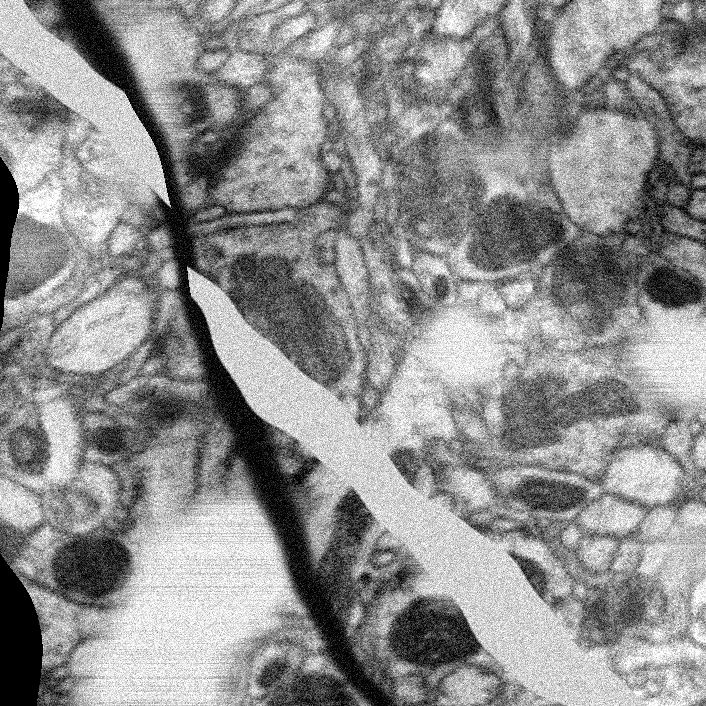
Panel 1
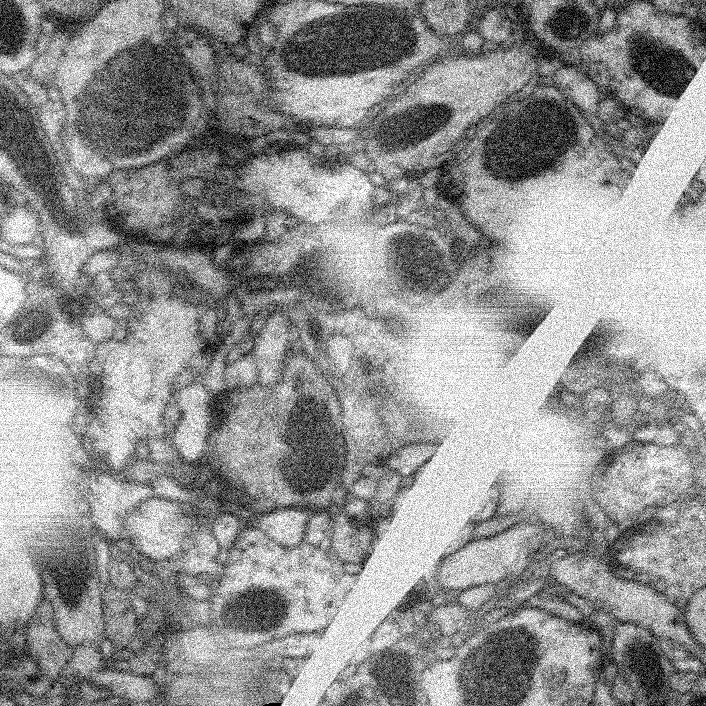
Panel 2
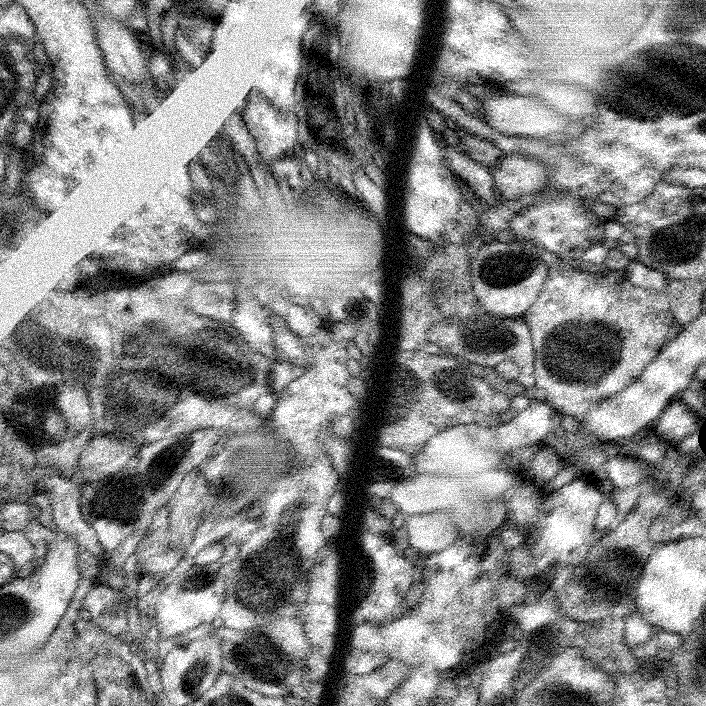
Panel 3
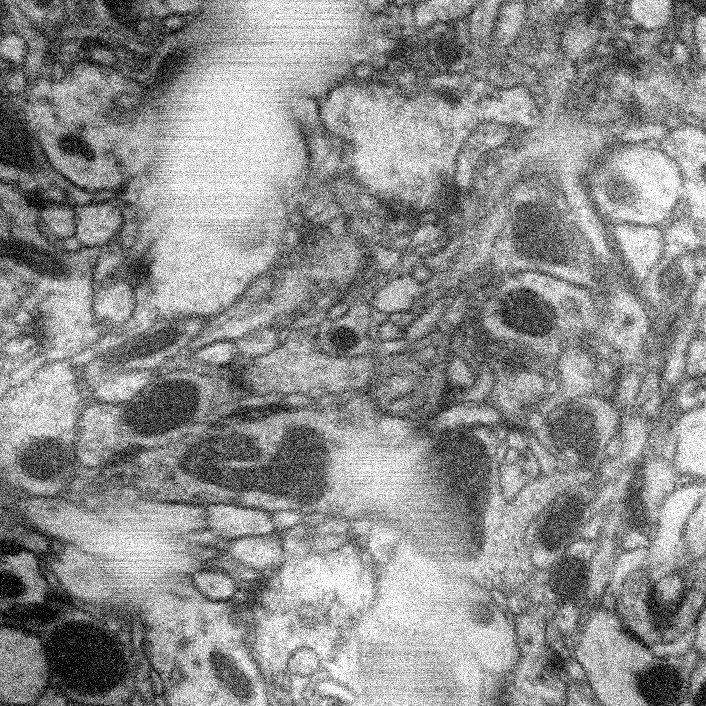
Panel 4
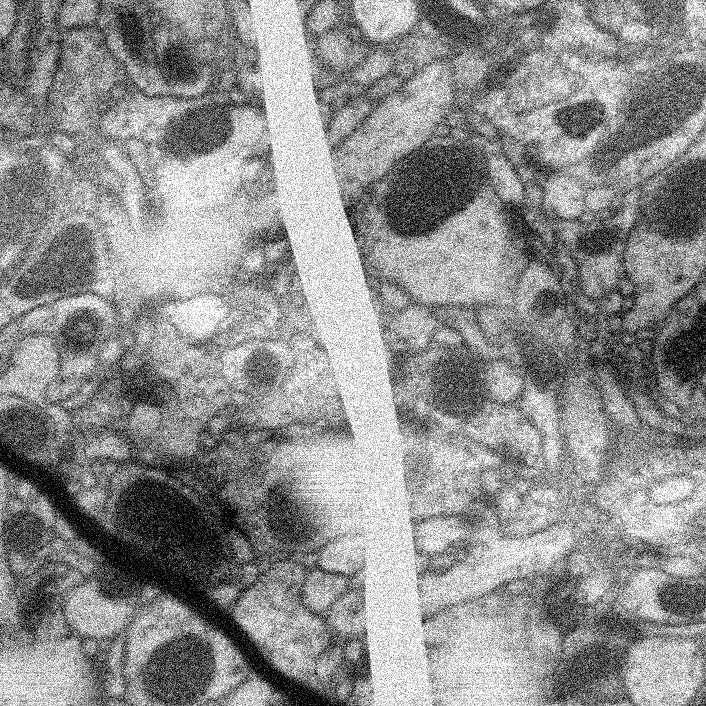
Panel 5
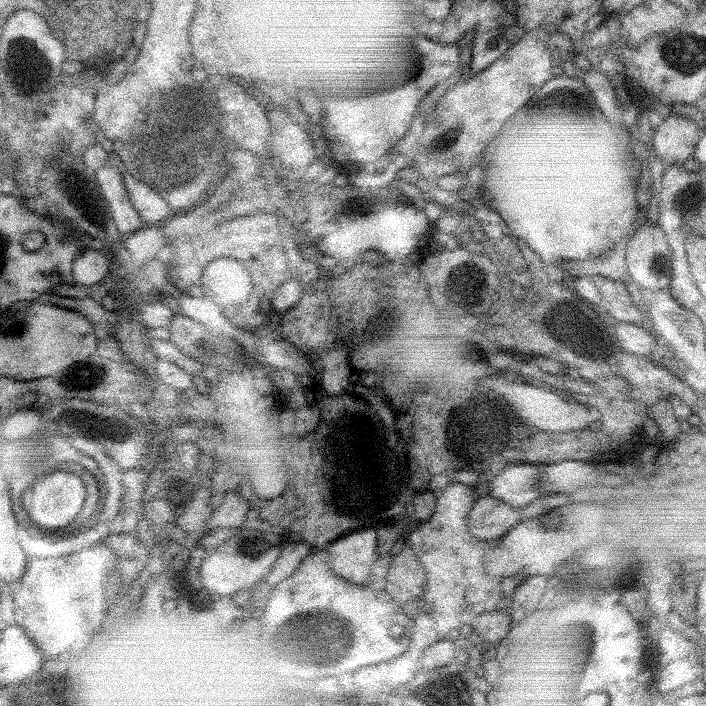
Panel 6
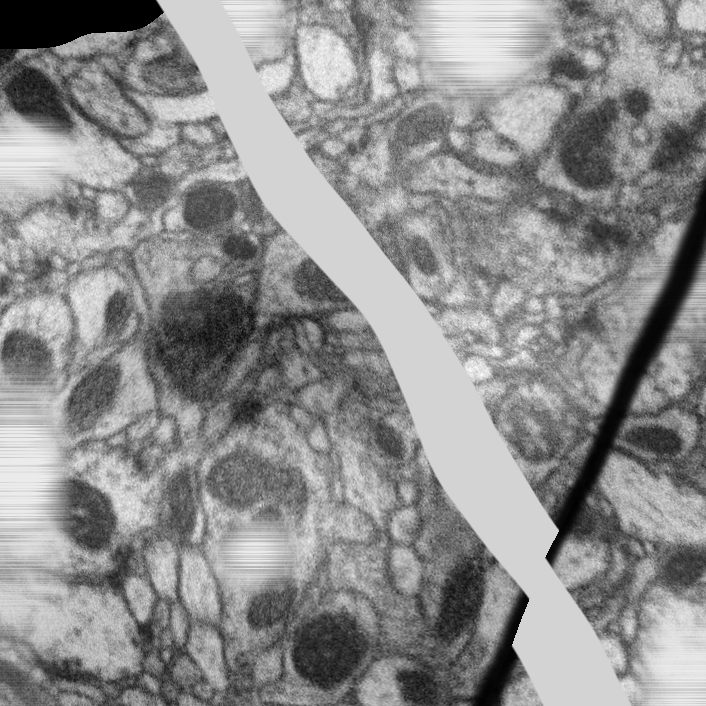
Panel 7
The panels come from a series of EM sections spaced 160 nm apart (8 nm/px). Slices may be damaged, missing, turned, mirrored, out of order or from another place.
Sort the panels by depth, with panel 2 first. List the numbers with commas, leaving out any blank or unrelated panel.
2, 6, 5, 4, 7, 3, 1

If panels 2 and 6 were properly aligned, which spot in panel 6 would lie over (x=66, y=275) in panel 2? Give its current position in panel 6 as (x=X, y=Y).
(x=131, y=314)

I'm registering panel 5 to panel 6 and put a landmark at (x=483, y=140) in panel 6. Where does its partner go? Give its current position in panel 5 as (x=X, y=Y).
(x=348, y=198)

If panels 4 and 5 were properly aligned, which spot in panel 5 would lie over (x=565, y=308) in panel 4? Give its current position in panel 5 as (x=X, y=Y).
(x=46, y=330)

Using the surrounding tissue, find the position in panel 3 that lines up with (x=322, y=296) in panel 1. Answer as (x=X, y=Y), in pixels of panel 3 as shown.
(x=224, y=342)

